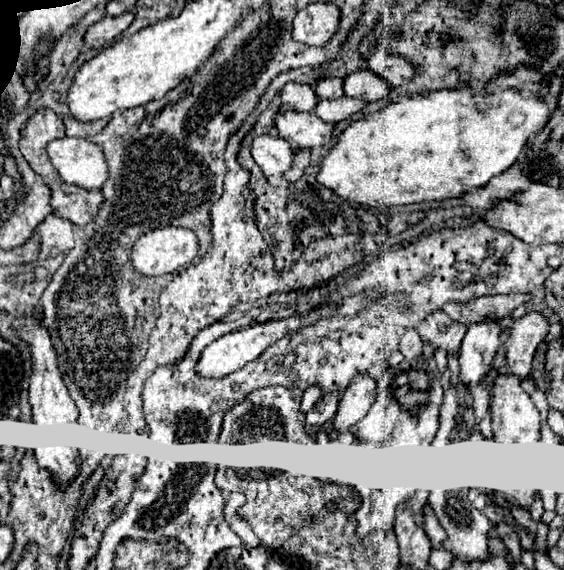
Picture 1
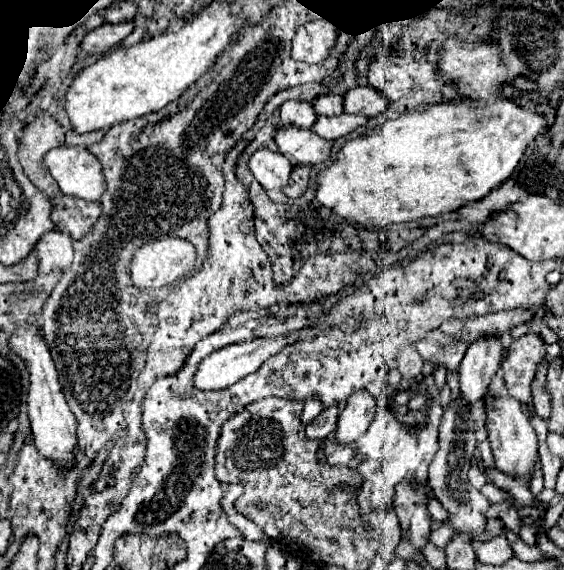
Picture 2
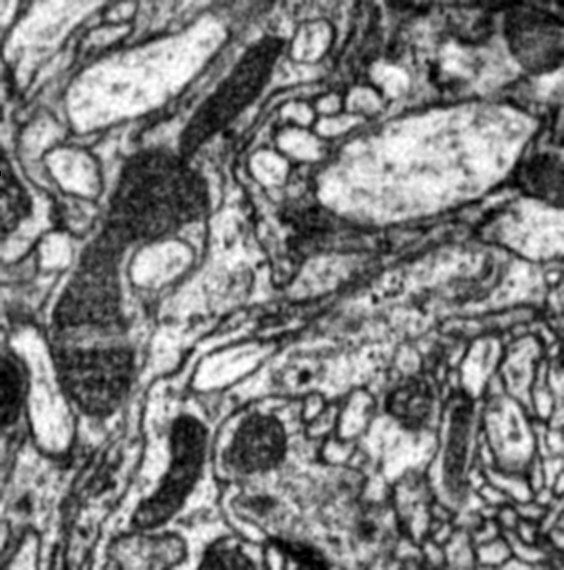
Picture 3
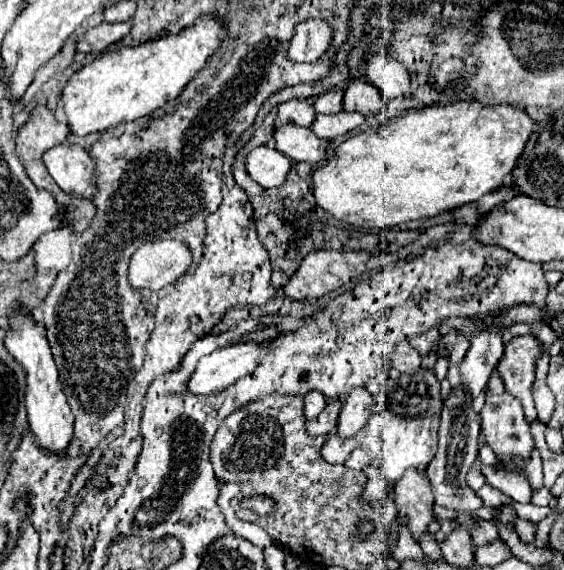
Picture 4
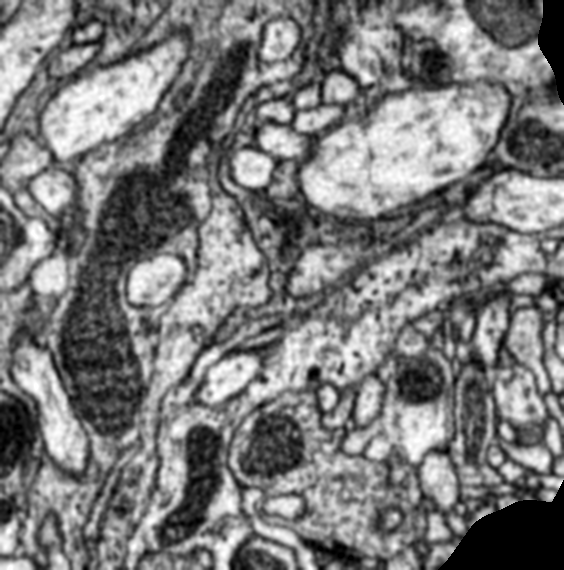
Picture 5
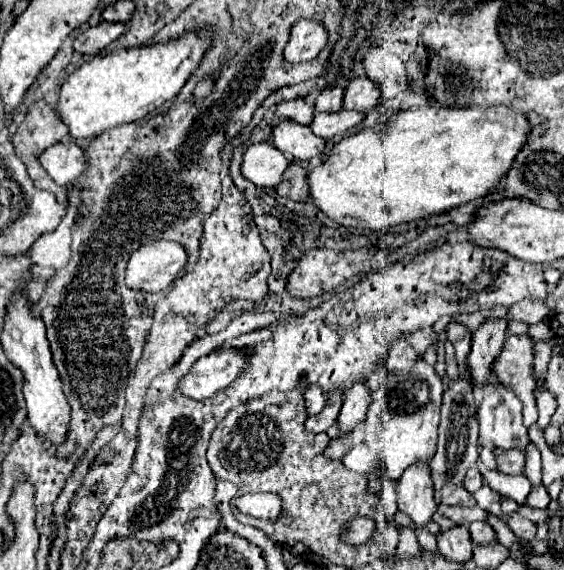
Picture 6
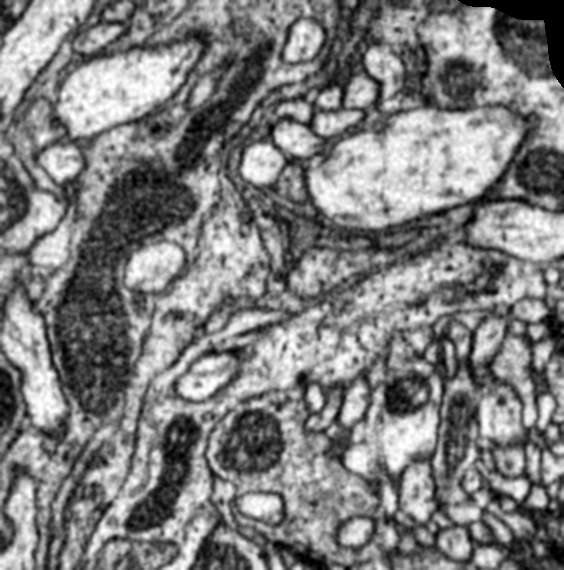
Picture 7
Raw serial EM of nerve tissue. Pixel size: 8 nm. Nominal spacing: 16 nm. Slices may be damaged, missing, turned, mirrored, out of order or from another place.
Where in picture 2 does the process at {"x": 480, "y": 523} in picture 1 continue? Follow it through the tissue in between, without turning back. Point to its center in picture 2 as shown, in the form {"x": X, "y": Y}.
{"x": 447, "y": 475}

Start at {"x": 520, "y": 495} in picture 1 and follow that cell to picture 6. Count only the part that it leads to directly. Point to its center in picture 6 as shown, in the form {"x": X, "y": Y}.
{"x": 500, "y": 415}

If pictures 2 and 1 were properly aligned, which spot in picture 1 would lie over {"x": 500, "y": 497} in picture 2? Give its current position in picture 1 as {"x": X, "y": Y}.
{"x": 499, "y": 519}

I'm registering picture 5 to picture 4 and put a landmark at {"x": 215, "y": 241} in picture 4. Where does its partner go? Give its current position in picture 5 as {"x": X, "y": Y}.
{"x": 210, "y": 249}

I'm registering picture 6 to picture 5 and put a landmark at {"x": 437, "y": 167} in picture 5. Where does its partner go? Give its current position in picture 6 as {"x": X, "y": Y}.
{"x": 450, "y": 186}

